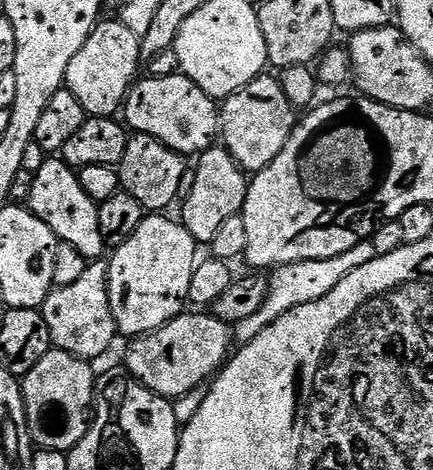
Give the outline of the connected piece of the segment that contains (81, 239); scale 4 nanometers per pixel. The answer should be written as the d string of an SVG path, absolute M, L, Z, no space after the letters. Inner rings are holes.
M48 157L40 168L35 168L32 188L26 202L28 210L33 211L50 229L60 243L69 243L89 261L96 261L105 254L106 248L102 237L102 228L98 225L100 208L82 189L80 176L60 157Z

